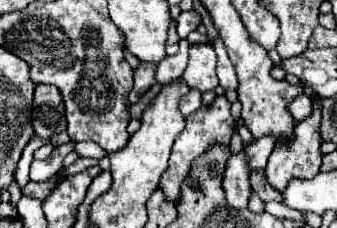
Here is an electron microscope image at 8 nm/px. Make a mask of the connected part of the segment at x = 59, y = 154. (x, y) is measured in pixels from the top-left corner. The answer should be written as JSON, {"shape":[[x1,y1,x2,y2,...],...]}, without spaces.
{"shape":[[66,142,66,144,62,144,62,146,56,146,56,148,52,150,50,158,46,158,46,160,42,160,42,162,40,162,40,160,34,160,34,162,32,162,32,168,30,168,30,178,32,178,34,182,44,182,44,180,48,180,50,176,62,172,62,168,64,168,62,162,64,162,66,154,74,150,74,146,76,146,76,142]]}

